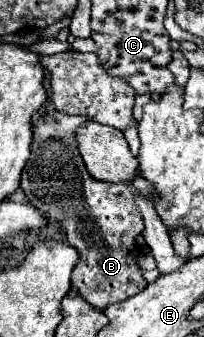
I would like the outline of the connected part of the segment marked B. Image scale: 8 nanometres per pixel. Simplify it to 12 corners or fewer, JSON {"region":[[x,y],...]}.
{"region":[[34,122],[30,204],[80,254],[72,288],[94,308],[148,282],[132,184],[94,180],[76,128]]}

